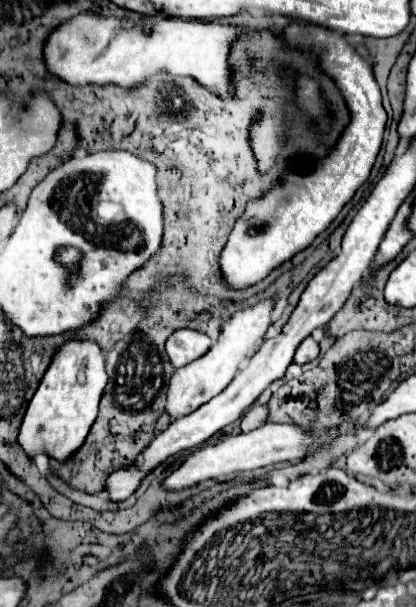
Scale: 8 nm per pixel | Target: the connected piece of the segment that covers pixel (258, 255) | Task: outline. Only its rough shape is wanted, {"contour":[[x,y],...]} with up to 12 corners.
{"contour":[[342,35],[312,45],[352,119],[318,171],[248,203],[220,253],[234,291],[310,247],[368,179],[386,111],[370,63]]}

